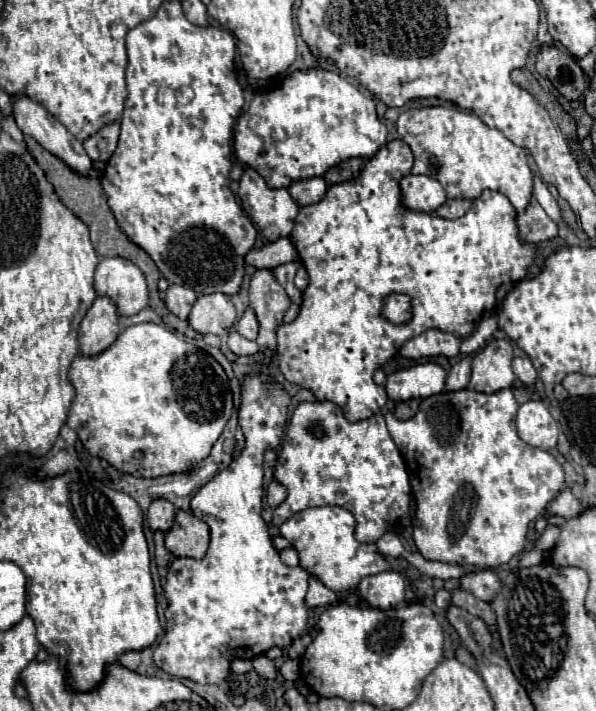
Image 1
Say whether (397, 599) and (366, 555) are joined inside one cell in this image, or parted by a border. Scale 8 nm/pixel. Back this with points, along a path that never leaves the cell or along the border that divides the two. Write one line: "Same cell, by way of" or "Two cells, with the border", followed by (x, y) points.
Two cells, with the border (355, 590), (358, 583), (364, 577), (391, 570)

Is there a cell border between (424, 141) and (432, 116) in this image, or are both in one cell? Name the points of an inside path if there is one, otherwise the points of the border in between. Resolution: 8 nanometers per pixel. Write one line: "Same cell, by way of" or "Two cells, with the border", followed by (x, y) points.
Same cell, by way of (434, 136)

